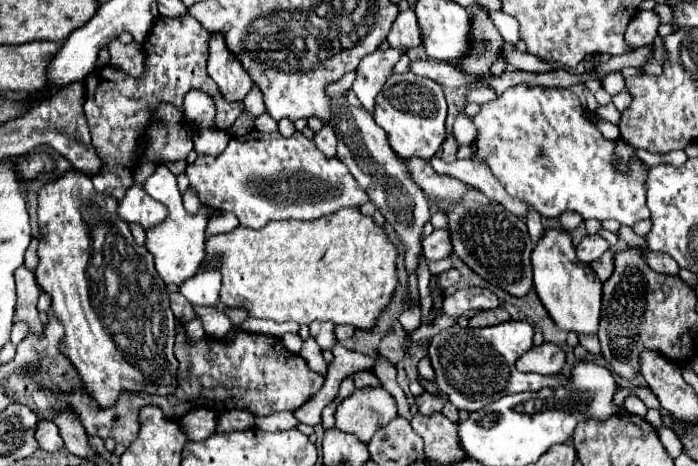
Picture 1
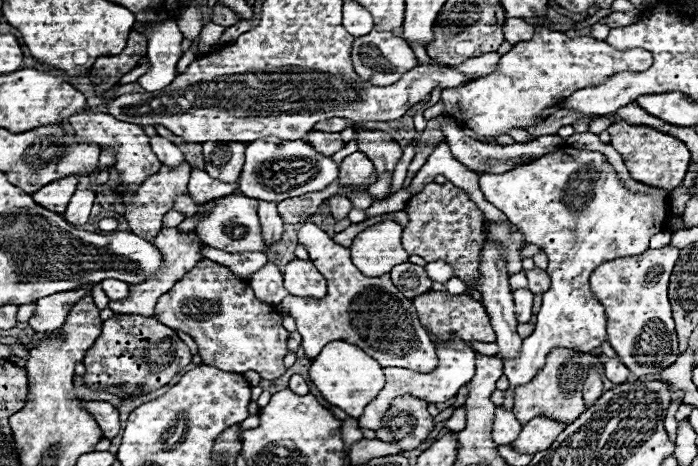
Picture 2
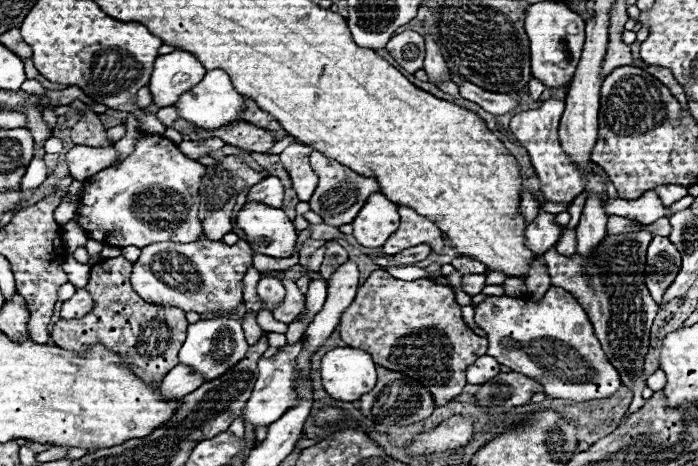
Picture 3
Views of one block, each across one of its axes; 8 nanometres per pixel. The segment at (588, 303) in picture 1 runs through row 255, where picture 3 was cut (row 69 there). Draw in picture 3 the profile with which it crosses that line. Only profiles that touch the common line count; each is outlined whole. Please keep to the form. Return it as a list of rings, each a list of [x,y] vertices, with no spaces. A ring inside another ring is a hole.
[[[536,2],[526,8],[524,18],[524,30],[530,38],[530,56],[532,56],[532,76],[542,80],[542,84],[550,88],[566,86],[578,66],[582,48],[584,48],[584,20],[572,12],[564,2]],[[570,22],[578,24],[578,34],[570,36],[566,32],[566,26]]]

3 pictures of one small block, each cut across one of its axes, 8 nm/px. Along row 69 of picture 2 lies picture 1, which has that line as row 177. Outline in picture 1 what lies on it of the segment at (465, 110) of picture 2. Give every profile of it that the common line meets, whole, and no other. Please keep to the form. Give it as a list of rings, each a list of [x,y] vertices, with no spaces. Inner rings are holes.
[[[514,86],[510,92],[500,98],[482,104],[482,110],[474,116],[474,124],[478,128],[478,152],[476,158],[486,162],[492,174],[500,180],[506,192],[512,198],[518,198],[530,206],[534,206],[546,218],[558,218],[562,212],[572,210],[582,218],[618,220],[620,224],[632,226],[650,216],[646,206],[646,170],[648,166],[638,158],[632,158],[628,174],[620,174],[614,168],[614,142],[606,140],[592,122],[582,116],[582,104],[576,94],[564,88],[530,88],[530,86]]]

